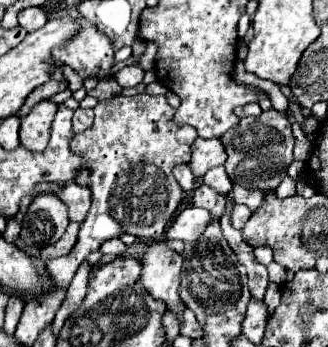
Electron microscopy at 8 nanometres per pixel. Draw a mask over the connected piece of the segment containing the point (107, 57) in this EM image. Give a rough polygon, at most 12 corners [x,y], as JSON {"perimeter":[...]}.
{"perimeter":[[88,19],[52,55],[82,79],[108,77],[110,39]]}

